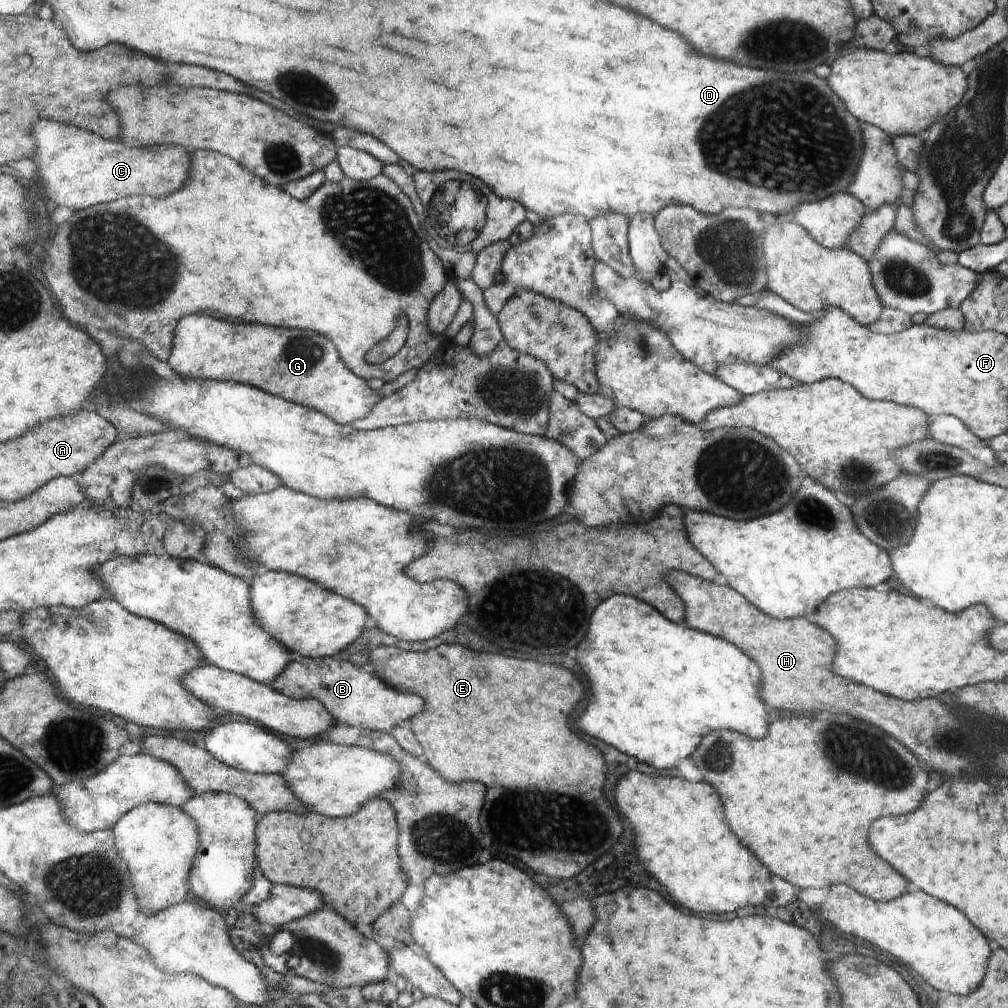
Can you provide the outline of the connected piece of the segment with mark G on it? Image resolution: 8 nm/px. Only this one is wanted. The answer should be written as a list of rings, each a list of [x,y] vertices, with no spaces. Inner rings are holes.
[[[196,314],[188,316],[188,320],[182,320],[179,324],[175,336],[175,350],[168,363],[184,378],[214,378],[250,384],[254,388],[284,396],[286,400],[316,409],[341,425],[351,425],[355,420],[368,416],[374,404],[382,398],[380,389],[372,389],[366,379],[356,376],[356,373],[344,364],[334,344],[326,336],[306,330],[272,328],[262,324],[232,324],[216,320],[206,314]]]

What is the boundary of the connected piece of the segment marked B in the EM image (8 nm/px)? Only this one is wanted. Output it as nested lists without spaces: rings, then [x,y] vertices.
[[[296,657],[270,686],[289,697],[319,700],[320,704],[333,714],[338,724],[376,732],[391,733],[393,728],[407,727],[411,720],[420,716],[426,708],[424,700],[416,693],[396,690],[394,686],[384,683],[370,669],[361,669],[339,657]]]

